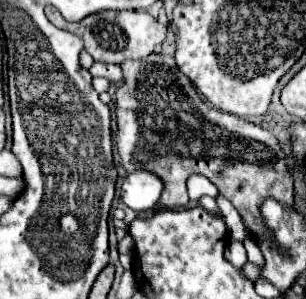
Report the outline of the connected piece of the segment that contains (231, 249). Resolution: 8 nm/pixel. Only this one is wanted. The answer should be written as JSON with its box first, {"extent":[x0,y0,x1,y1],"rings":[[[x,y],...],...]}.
{"extent":[224,240,246,268],"rings":[[[230,240],[230,242],[226,244],[224,256],[226,256],[226,260],[228,260],[232,266],[236,266],[236,268],[242,268],[242,266],[246,264],[246,250],[244,250],[244,246],[242,246],[240,242],[236,242],[236,240]]]}

